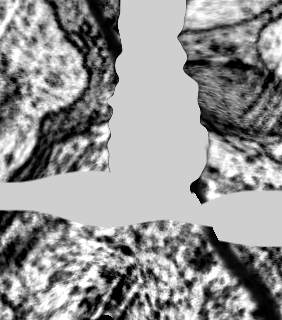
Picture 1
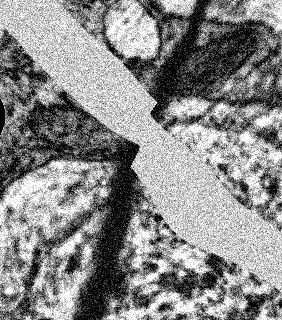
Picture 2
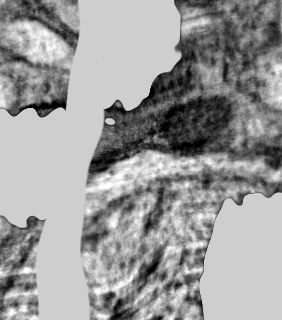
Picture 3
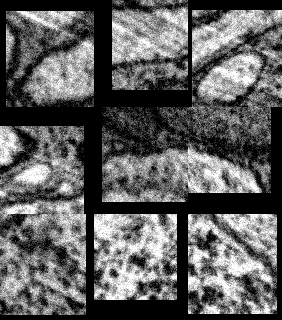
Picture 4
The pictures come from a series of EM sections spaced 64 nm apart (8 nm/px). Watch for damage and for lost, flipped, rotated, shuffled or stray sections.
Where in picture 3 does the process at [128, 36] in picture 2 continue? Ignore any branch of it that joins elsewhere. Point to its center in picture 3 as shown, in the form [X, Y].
[36, 42]

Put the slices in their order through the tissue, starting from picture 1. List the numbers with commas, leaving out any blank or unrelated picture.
1, 3, 4, 2

